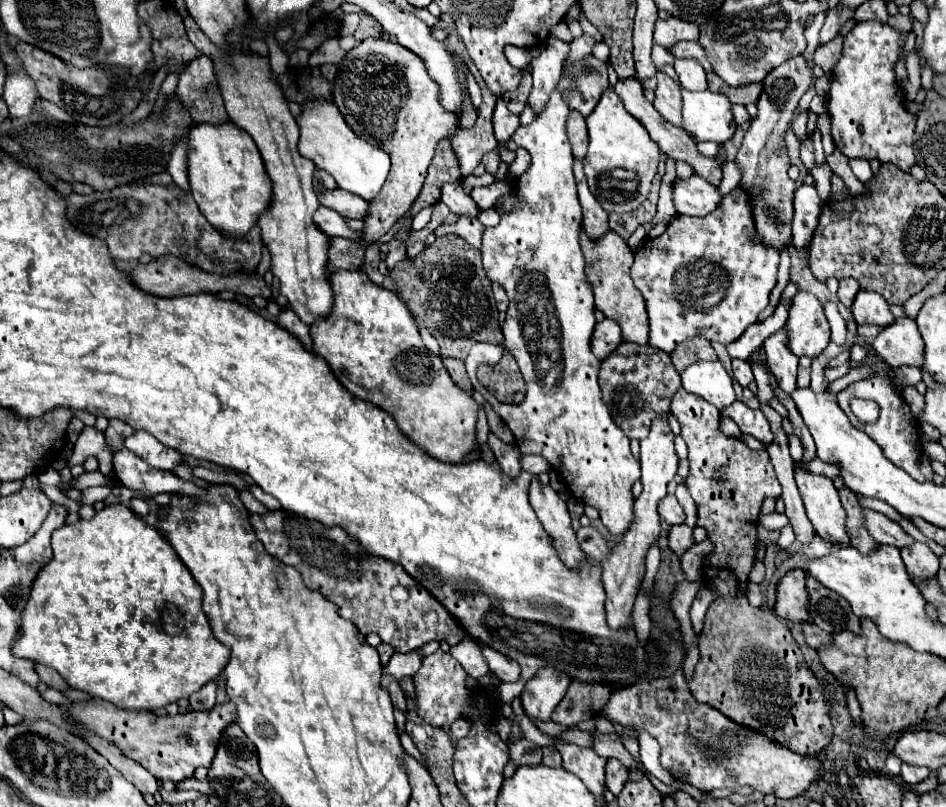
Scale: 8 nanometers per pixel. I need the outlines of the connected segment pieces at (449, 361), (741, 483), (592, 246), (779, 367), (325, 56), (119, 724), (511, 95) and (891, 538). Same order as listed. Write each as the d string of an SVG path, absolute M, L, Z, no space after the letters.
M442 358L442 362L444 362L450 378L454 380L454 384L456 384L458 388L466 390L466 392L472 392L472 384L470 384L468 374L466 374L466 370L464 370L464 362L462 362L462 360L454 360L454 358Z
M684 388L674 394L672 414L678 418L682 426L682 438L688 444L690 474L684 484L698 504L696 526L706 528L708 540L714 542L714 550L702 562L702 578L704 586L716 592L716 600L706 612L704 630L700 634L700 660L688 682L690 692L698 702L714 706L736 724L756 730L792 752L798 752L802 756L816 756L832 740L832 722L828 716L828 704L822 692L822 684L804 664L804 656L786 624L778 620L778 616L770 610L752 608L746 600L748 574L756 562L756 525L760 506L766 496L780 498L780 482L776 480L770 456L766 450L750 450L742 440L728 438L718 432L720 412L716 412L716 408L712 408L712 404L708 404L704 398L688 394Z
M582 230L580 244L586 258L586 278L588 278L588 284L592 286L596 308L606 318L612 318L618 322L618 326L622 328L624 340L636 340L638 344L648 344L648 314L644 308L644 298L640 290L634 288L632 278L628 276L632 260L634 260L634 254L628 248L628 244L612 230L608 230L606 236L598 242L588 240L586 232Z
M782 328L780 332L768 336L768 340L764 340L764 346L762 348L764 348L766 356L768 356L768 366L770 366L772 374L778 378L780 388L786 394L790 394L796 388L798 358L788 348L786 328Z
M338 38L326 40L316 52L310 54L310 66L322 66L322 64L338 64L344 58L344 50L338 46Z
M104 700L78 702L66 710L70 712L78 728L92 730L98 736L114 742L126 756L144 766L154 778L170 778L174 784L184 778L190 778L198 766L210 768L220 734L226 730L228 724L236 722L236 706L232 702L216 704L214 708L204 712L190 710L186 714L176 716L158 716L140 710L120 710Z
M524 70L520 88L516 88L516 92L508 92L508 94L504 94L504 98L502 98L512 114L520 116L520 112L522 112L524 106L526 106L526 100L528 100L530 90L532 90L532 76L530 76L530 70Z
M864 510L864 516L866 516L866 528L868 528L868 532L880 544L904 548L904 546L908 546L908 544L914 542L912 536L908 536L894 520L886 518L884 514L874 512L874 510Z

